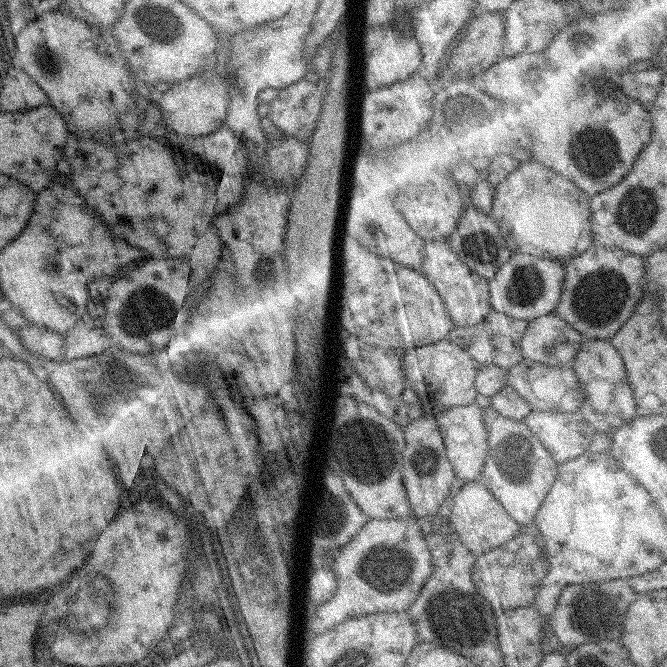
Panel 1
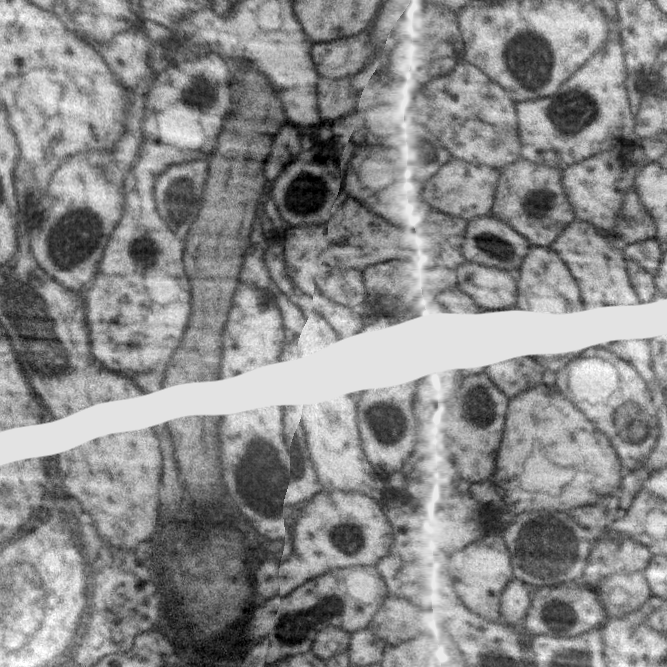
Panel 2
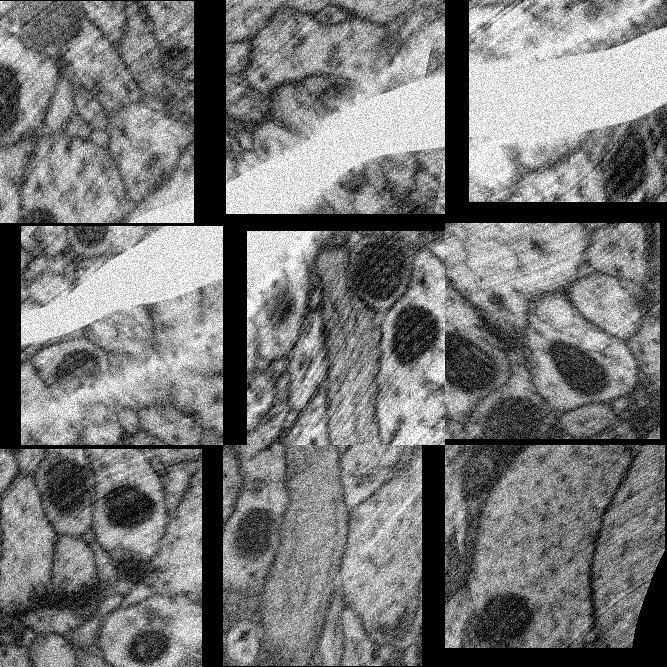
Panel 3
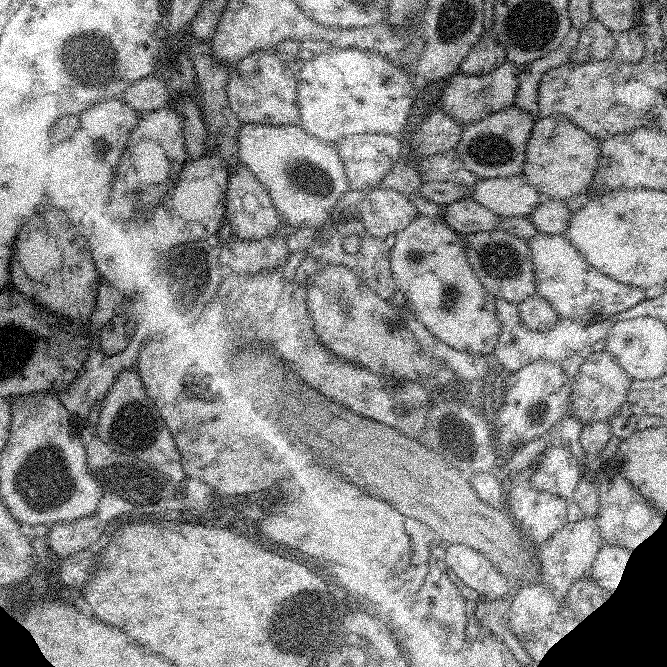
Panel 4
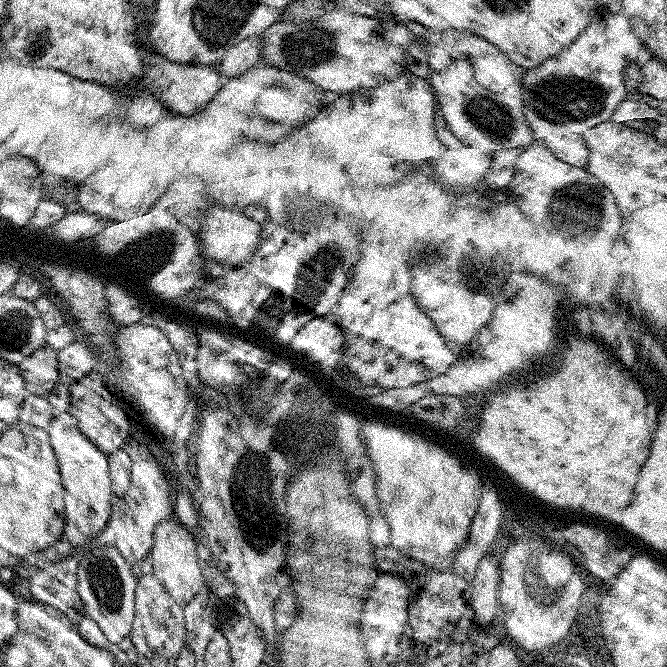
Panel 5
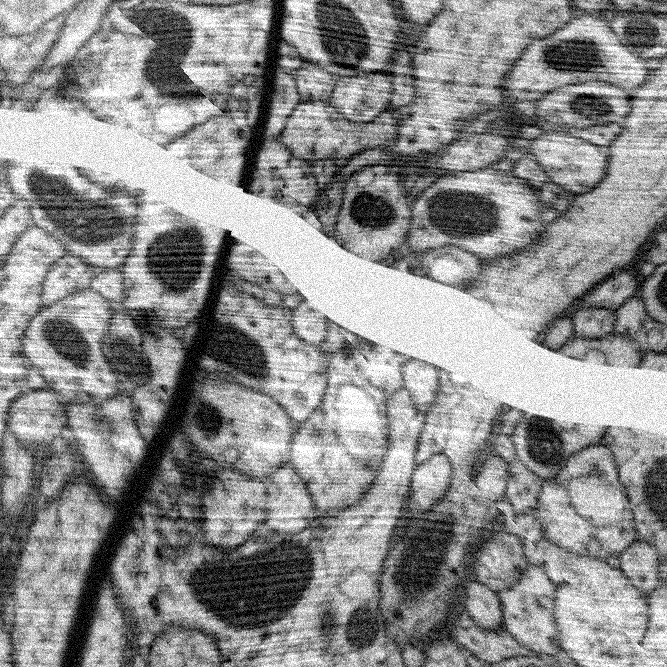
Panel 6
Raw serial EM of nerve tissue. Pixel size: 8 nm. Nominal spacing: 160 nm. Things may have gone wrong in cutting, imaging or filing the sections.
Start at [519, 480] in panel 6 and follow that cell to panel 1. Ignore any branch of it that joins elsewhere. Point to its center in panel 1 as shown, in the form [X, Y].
[547, 388]

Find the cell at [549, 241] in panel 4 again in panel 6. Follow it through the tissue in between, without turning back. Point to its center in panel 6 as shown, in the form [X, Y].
[529, 609]

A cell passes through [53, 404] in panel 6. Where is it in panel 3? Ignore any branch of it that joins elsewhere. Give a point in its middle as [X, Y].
[588, 421]

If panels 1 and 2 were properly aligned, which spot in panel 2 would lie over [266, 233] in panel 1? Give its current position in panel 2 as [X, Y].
[182, 185]

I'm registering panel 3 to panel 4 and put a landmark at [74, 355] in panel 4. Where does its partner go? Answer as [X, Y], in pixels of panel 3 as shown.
[485, 275]

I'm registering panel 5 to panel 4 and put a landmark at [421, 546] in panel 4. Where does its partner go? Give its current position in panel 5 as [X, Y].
[396, 546]

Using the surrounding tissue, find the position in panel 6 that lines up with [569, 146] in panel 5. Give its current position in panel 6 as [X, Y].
[60, 276]

